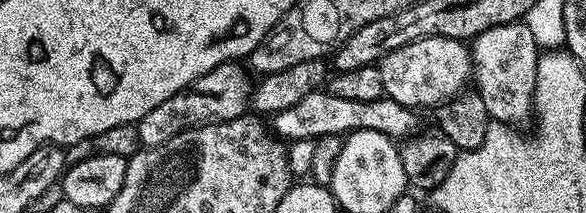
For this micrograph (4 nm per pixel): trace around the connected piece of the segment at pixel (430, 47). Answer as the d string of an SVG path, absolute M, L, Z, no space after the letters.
M443 36L420 38L384 54L379 69L383 76L384 97L410 108L433 105L436 107L452 98L470 81L471 50L459 39Z

